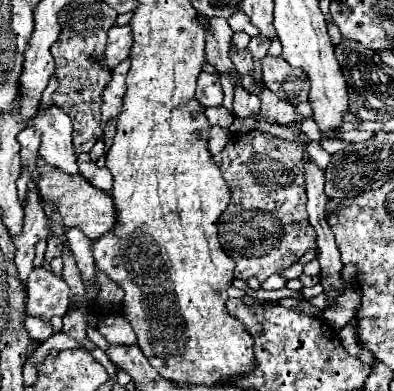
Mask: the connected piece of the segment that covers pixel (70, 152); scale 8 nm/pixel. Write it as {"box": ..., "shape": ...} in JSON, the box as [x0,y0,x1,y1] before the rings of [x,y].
{"box":[26,103,78,173],"shape":[[[56,103],[48,109],[36,109],[36,115],[26,121],[28,127],[42,135],[40,157],[62,169],[64,173],[78,173],[76,153],[72,145],[72,121]]]}

